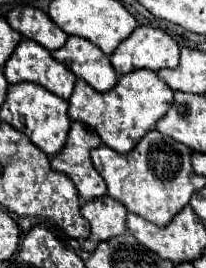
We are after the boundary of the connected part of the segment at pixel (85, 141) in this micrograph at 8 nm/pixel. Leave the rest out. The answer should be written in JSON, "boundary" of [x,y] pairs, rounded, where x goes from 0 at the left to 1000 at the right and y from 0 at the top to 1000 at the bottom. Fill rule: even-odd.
{"boundary":[[[354,451],[316,549],[296,556],[296,571],[248,586],[248,623],[345,660],[403,750],[461,750],[461,735],[519,728],[519,683],[461,638],[432,586],[442,556],[481,541],[490,541],[490,519],[451,481]]]}

